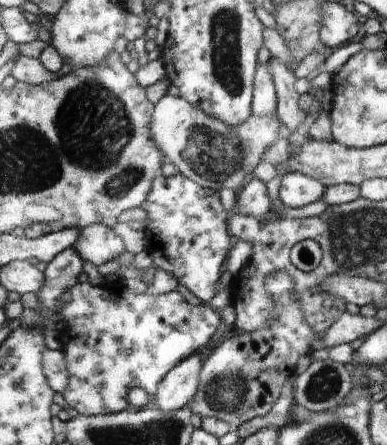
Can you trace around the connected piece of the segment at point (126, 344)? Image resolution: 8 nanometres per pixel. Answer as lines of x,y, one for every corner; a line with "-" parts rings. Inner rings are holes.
120,280
116,282
106,282
99,286
92,286
88,281
85,283
78,283
65,294
63,297
63,305
60,308
57,315
59,324
57,325
63,332
64,342
62,352
64,352
67,368
70,373
69,388
64,391
61,401
65,406
70,406
74,408
74,410
78,410
80,415
86,416
120,413
121,411
132,410
133,406
128,403
127,394
128,390
135,386
144,388
149,396
154,395
156,390
158,390
158,383
166,374
191,354
198,353
198,350
214,336
214,332
218,330
218,326
220,326
222,321
219,311
206,303
194,306
188,303
178,291
170,291
169,293
160,293
156,295
145,293
135,294
125,287

